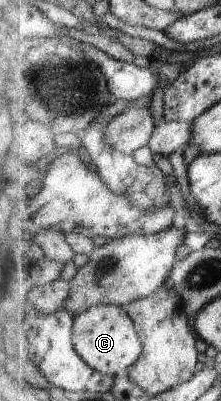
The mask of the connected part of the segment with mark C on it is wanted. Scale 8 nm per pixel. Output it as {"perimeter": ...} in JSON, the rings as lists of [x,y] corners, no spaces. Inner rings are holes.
{"perimeter":[[[97,305],[75,317],[73,344],[84,361],[103,374],[118,375],[133,366],[143,353],[143,341],[135,321],[126,308],[115,305]]]}

